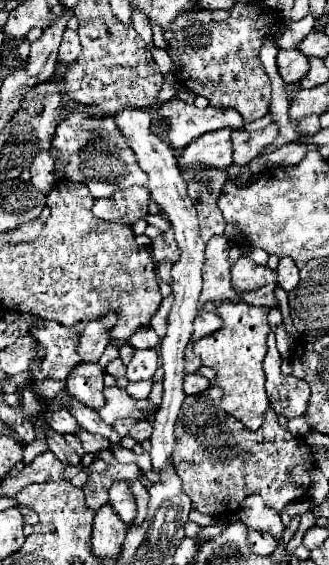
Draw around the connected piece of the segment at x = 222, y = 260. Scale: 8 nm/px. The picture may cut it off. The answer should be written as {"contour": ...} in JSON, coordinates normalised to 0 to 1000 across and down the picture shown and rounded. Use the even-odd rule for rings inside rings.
{"contour":[[[644,418],[626,428],[626,460],[614,474],[614,492],[620,492],[620,510],[608,520],[608,545],[632,531],[693,531],[699,524],[705,535],[729,535],[729,527],[705,517],[699,510],[699,464],[693,464],[693,446],[711,432],[687,418]]]}

